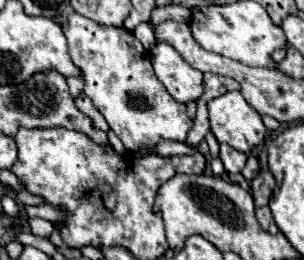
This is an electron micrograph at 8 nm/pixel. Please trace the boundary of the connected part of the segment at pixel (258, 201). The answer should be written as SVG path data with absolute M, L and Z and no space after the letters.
M261 170L259 176L251 182L251 194L255 198L255 206L265 206L271 198L271 192L275 188L275 180L269 170Z

